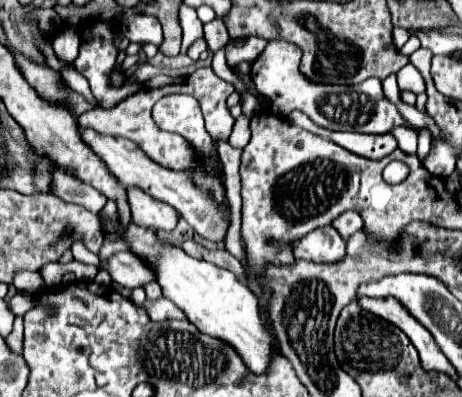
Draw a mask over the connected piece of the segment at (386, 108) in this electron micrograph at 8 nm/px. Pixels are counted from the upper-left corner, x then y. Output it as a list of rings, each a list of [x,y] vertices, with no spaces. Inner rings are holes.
[[[272,40],[250,66],[250,78],[254,80],[256,90],[270,98],[272,112],[276,112],[278,116],[286,118],[292,110],[300,110],[322,128],[364,134],[386,134],[390,132],[390,128],[406,124],[396,106],[384,98],[382,84],[378,78],[368,78],[356,86],[318,84],[300,74],[300,58],[302,50],[296,44]]]

